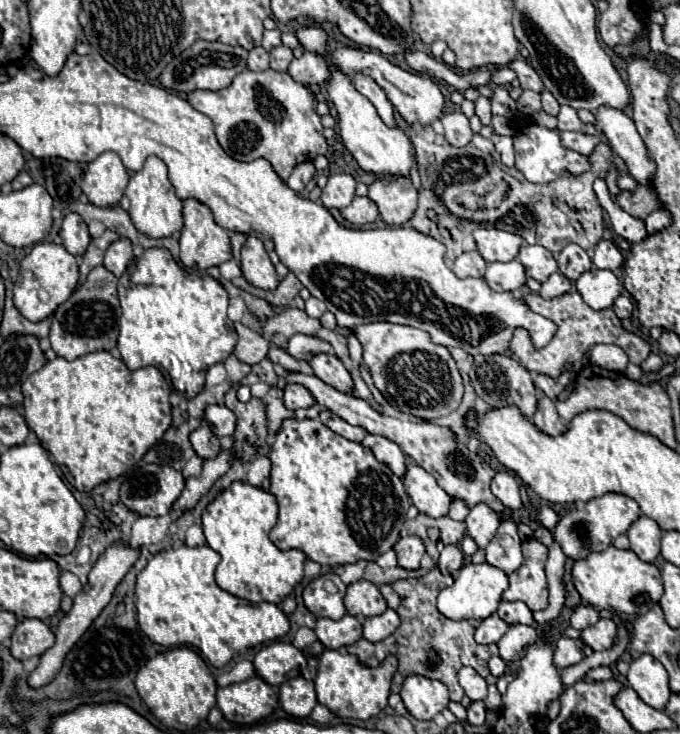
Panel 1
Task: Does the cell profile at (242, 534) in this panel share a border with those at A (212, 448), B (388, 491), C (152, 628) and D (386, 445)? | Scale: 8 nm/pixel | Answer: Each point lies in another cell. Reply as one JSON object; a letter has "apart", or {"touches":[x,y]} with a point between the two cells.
{"A":"apart","B":{"touches":[272,528]},"C":{"touches":[228,591]},"D":"apart"}

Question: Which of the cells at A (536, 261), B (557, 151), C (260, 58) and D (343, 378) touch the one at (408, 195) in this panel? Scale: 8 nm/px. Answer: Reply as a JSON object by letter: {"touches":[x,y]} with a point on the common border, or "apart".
{"A":"apart","B":"apart","C":"apart","D":"apart"}

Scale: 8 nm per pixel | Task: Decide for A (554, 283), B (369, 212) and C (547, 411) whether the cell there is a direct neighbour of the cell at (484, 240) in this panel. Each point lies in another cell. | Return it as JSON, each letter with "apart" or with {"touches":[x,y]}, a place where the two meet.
{"A":"apart","B":"apart","C":"apart"}

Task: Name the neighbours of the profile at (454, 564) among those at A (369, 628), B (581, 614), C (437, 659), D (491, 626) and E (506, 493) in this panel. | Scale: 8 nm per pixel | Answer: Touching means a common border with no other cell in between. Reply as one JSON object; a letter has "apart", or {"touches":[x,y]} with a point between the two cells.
{"A":"apart","B":"apart","C":{"touches":[440,571]},"D":"apart","E":"apart"}

